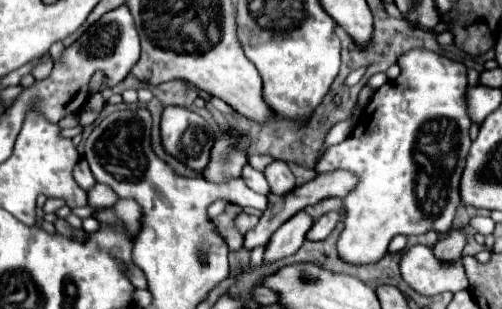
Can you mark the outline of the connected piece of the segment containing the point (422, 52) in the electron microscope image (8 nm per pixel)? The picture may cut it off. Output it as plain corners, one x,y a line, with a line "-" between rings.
414,48
414,50
408,50
404,52
400,58
398,58
398,66
400,66
400,76
392,82
386,82
382,88
378,88
372,96
372,100
368,102
368,106
364,108
362,112
362,118
358,122
358,126
352,130
352,134
342,140
340,144
334,144
330,148
326,148
324,156
320,158
320,162
316,164
316,170
318,172
334,172
334,170
350,170
356,178
358,178
358,184
356,188
344,198
344,208
346,208
346,228
342,230
340,238
338,238
338,254
350,262
350,264
374,264
378,262
386,250
388,250
388,242
396,236
396,234
404,234
404,236
410,236
410,234
424,234
428,230
434,230
434,232
446,232
452,224
452,218
454,218
454,212
460,204
460,198
458,198
458,178
462,176
462,170
464,170
464,164
466,164
466,154
468,154
468,148
470,148
470,116
468,116
468,102
466,102
466,92
468,92
468,70
466,66
460,62
460,60
450,60
442,54
436,54
428,48

